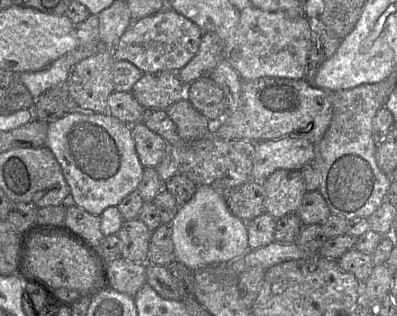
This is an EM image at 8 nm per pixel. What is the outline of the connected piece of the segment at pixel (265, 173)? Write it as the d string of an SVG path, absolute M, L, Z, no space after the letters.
M286 137L255 143L252 180L263 183L279 169L299 170L316 157L316 145L305 138Z

